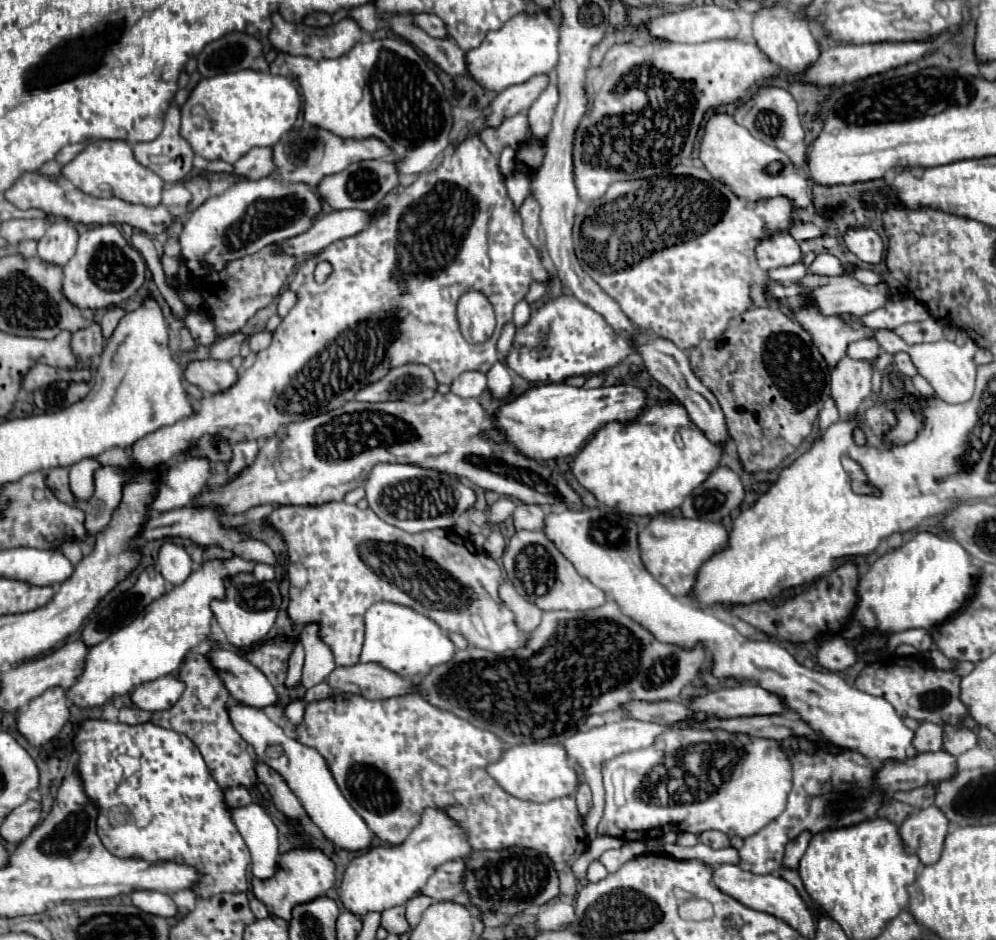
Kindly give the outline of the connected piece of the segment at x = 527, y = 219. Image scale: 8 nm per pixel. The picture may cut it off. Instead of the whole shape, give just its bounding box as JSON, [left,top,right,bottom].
[520,195,542,249]

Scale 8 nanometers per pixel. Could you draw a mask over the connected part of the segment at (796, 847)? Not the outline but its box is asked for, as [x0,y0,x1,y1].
[784,831,812,869]

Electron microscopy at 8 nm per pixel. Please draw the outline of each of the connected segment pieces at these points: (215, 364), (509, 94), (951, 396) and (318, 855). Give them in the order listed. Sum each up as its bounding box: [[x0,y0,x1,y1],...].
[[184,359,238,395],[488,75,550,127],[906,339,978,403],[252,849,336,921]]

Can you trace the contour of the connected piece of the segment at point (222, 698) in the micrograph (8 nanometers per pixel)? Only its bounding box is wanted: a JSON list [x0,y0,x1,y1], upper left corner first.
[152,651,258,789]

